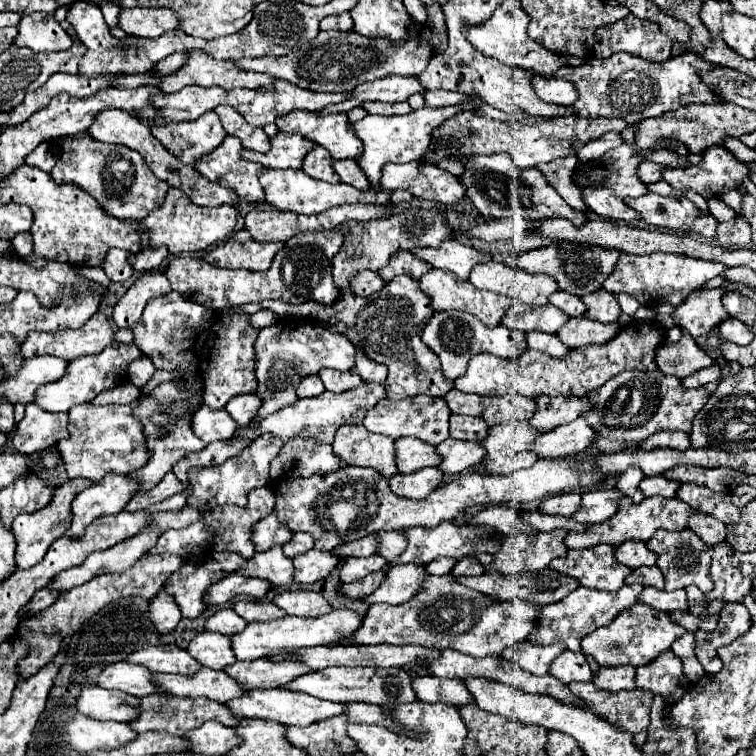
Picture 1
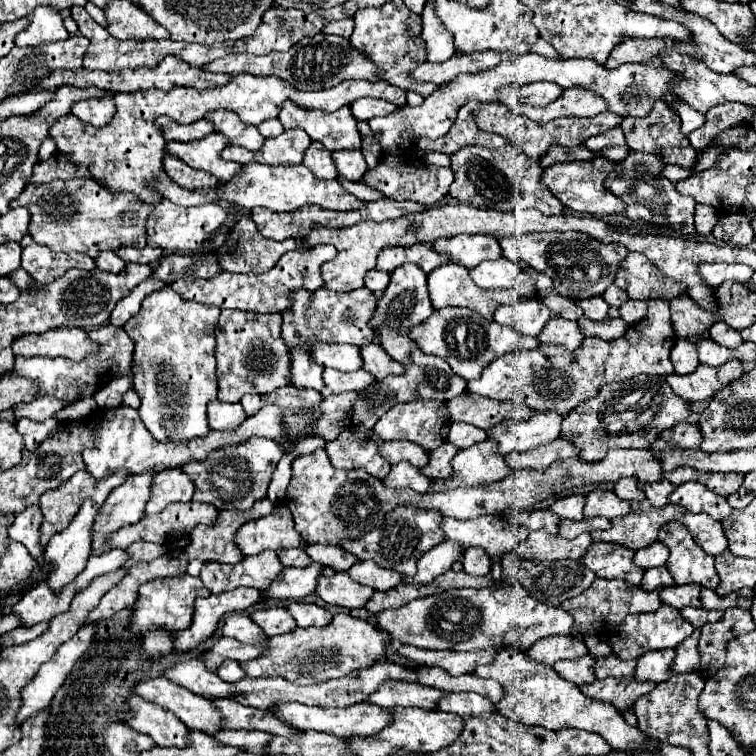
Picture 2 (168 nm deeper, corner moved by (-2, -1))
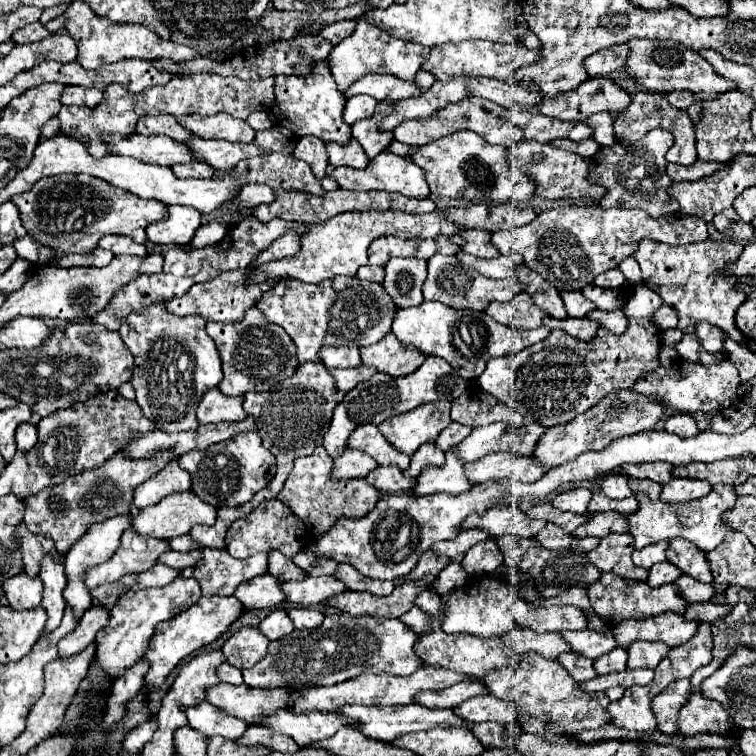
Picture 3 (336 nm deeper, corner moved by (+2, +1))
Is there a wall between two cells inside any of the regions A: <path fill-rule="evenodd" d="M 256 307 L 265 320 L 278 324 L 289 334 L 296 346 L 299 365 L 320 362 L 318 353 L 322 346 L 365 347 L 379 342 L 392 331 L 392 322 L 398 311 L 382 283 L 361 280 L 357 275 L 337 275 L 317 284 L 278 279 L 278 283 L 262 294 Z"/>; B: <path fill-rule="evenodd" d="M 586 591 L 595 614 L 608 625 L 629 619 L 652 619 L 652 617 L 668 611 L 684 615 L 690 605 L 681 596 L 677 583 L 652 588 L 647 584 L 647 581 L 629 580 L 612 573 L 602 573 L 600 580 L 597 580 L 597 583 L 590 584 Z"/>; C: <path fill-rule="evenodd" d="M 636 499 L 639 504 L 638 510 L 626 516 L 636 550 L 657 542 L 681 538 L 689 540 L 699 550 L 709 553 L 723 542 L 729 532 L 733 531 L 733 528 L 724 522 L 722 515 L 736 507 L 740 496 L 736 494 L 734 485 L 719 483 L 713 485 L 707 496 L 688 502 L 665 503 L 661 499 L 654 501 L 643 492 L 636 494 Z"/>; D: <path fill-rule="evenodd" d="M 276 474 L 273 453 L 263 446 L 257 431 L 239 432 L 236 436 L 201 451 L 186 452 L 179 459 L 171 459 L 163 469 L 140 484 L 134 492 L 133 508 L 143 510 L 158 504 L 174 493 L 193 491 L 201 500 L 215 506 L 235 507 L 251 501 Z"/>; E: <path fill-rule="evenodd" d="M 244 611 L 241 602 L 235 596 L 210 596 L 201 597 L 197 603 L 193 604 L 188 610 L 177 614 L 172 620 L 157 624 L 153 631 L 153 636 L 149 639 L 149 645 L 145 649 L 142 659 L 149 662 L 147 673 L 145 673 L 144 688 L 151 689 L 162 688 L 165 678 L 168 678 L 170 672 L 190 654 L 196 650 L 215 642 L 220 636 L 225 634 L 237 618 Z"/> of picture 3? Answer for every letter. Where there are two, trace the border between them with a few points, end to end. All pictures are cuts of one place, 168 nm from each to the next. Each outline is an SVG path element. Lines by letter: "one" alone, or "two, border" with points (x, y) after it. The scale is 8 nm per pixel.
A: one
B: one
C: one
D: two, border (178, 459), (178, 464), (190, 476), (191, 490)
E: one

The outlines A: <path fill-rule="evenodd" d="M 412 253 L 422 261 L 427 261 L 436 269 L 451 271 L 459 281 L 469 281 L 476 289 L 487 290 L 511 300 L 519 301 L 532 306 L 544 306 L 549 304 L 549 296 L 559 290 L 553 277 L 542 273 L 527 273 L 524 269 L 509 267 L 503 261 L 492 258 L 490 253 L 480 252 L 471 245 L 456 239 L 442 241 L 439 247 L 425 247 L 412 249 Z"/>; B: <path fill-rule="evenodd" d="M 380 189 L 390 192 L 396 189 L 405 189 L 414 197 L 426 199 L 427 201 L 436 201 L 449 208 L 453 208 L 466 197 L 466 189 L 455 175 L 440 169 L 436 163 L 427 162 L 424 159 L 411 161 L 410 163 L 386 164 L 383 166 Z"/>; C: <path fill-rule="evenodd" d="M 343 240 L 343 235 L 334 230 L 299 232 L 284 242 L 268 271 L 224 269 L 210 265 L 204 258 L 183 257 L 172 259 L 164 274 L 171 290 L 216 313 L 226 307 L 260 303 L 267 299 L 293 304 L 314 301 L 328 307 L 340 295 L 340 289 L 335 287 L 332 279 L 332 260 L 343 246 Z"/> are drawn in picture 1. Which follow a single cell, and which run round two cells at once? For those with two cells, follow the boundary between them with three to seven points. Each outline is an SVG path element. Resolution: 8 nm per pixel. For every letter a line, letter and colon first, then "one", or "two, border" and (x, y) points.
A: two, border (492, 259), (477, 263), (468, 274), (468, 280)
B: one
C: one

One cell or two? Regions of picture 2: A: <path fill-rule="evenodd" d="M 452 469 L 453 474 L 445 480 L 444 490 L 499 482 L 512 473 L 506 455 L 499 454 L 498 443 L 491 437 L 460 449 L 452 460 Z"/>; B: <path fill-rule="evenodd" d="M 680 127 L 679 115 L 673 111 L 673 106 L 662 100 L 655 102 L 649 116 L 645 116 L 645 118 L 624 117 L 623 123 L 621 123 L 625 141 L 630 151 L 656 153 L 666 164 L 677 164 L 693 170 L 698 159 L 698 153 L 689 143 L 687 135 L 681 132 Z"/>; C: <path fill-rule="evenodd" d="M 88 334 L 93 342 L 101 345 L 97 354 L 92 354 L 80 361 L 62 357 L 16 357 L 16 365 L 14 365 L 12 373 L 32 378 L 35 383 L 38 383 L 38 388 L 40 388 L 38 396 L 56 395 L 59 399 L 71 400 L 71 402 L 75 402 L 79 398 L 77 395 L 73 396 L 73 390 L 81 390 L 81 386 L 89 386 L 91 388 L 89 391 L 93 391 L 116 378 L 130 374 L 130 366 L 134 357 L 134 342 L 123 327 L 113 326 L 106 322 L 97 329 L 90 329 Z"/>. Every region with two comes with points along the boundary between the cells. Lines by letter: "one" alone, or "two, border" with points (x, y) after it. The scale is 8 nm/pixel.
A: one
B: one
C: one

